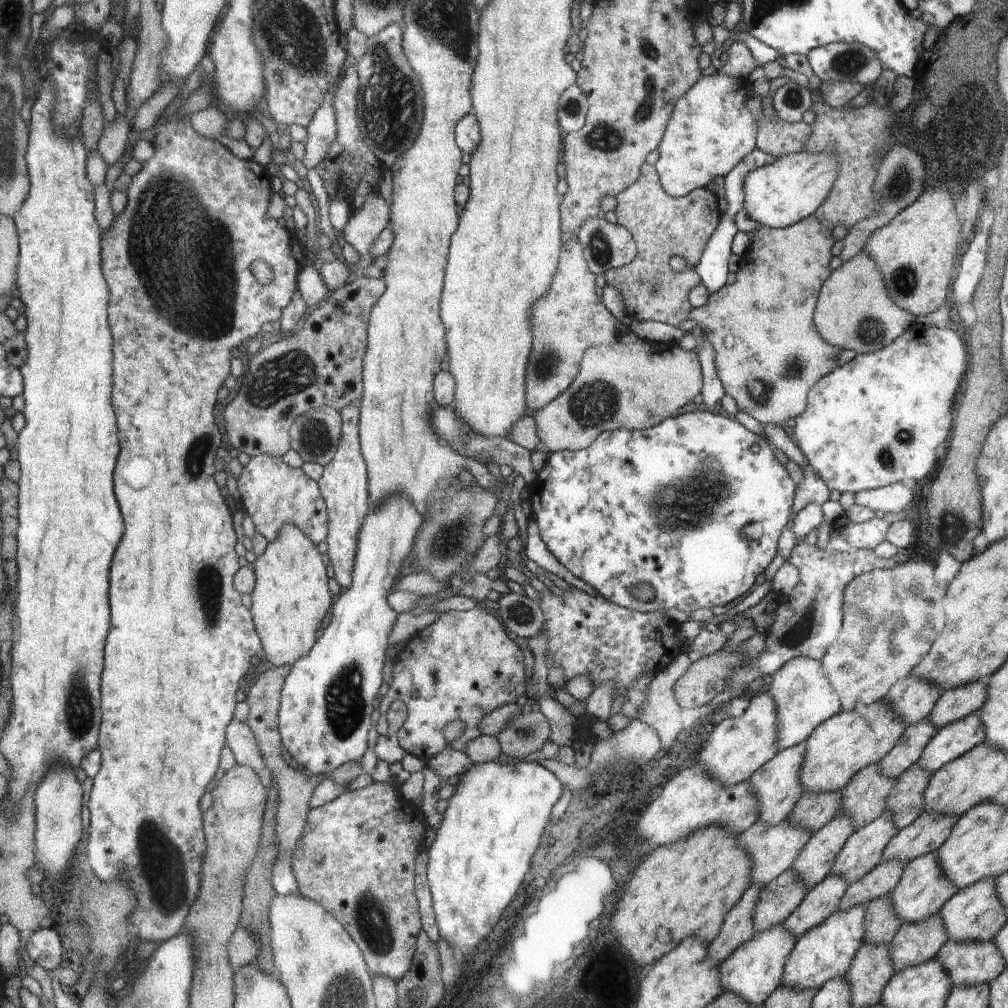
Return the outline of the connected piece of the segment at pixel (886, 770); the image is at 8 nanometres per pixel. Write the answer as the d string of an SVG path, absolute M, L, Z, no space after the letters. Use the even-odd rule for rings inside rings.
M928 718L910 725L895 748L878 762L880 770L888 778L896 780L899 774L919 760L923 750L938 732L939 728L928 721Z

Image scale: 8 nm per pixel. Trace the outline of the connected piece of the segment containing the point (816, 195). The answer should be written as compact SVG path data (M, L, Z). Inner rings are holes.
M800 151L782 155L772 164L753 170L745 177L745 206L758 223L770 228L786 228L810 217L830 196L839 174L839 158L834 154Z

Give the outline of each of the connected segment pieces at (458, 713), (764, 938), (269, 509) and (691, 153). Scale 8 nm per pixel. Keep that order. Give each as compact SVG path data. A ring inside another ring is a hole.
M477 602L475 607L469 611L449 611L447 613L442 613L433 624L430 624L425 629L416 632L411 638L405 641L405 645L401 648L401 650L399 650L399 653L393 655L393 659L392 683L389 685L388 692L386 692L379 705L380 717L377 719L377 731L380 735L387 733L388 721L386 720L386 712L388 712L390 704L392 704L394 700L402 700L402 702L406 705L406 720L397 732L398 742L406 753L416 755L416 758L429 759L430 757L434 757L436 753L442 753L447 746L452 747L454 750L465 752L467 742L482 735L480 722L484 720L484 716L498 709L499 706L514 703L516 696L524 692L524 662L522 662L522 652L520 652L520 648L514 644L510 638L508 638L508 634L506 634L506 630L504 630L503 622L499 618L496 618L496 616L492 616L492 614L490 614L490 612L486 609L485 604L481 602ZM414 690L418 692L418 696L416 696L416 698L412 698L412 692L414 692ZM451 720L462 720L462 722L466 724L466 727L459 738L448 743L442 733L442 728L444 728L444 726L446 726L446 724Z
M783 924L771 926L770 929L755 933L755 935L742 943L728 958L719 964L720 978L723 980L724 991L738 993L744 997L749 1005L760 1006L783 982L783 974L786 972L787 958L793 952L798 938L788 932Z
M266 453L256 455L250 458L248 464L244 466L242 475L238 479L238 485L242 496L242 509L245 509L247 516L252 519L255 530L262 534L268 542L274 541L286 524L296 525L316 544L328 537L329 514L326 502L319 490L319 483L311 479L301 468L290 467L282 461L282 458Z
M715 72L700 78L698 84L676 103L655 164L663 189L669 195L683 197L695 189L707 187L714 178L726 177L753 152L759 124L746 102L750 92L753 87L748 78Z

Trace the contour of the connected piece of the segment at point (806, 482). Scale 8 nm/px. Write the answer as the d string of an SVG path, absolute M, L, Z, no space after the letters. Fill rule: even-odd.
M809 463L802 466L803 481L797 484L794 511L800 512L807 504L815 503L822 506L829 500L830 490Z

